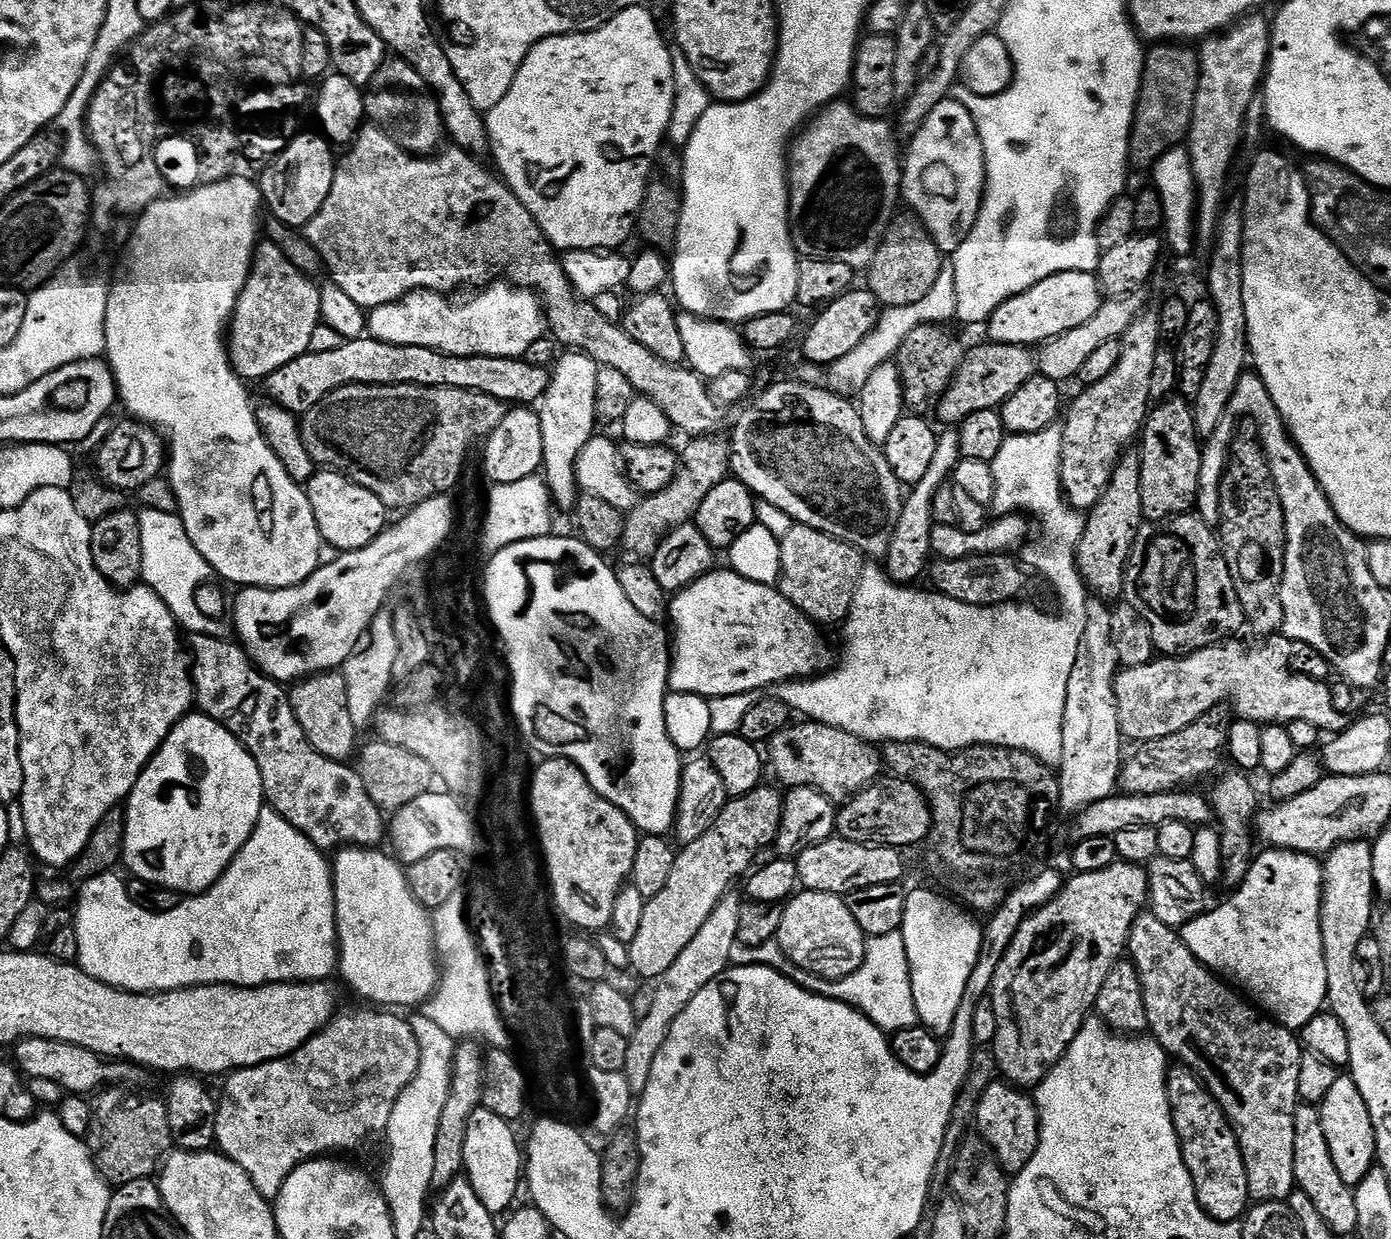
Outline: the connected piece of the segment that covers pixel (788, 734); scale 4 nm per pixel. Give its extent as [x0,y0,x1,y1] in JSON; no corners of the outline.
[766,722,882,802]

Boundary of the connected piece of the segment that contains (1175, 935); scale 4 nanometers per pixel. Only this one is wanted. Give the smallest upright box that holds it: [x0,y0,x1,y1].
[1126,914,1302,1204]

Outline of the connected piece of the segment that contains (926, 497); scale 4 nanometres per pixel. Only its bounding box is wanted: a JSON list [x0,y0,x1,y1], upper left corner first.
[886,430,961,586]

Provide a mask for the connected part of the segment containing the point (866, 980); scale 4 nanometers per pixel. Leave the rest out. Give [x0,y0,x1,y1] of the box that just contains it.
[730,931,918,1034]

